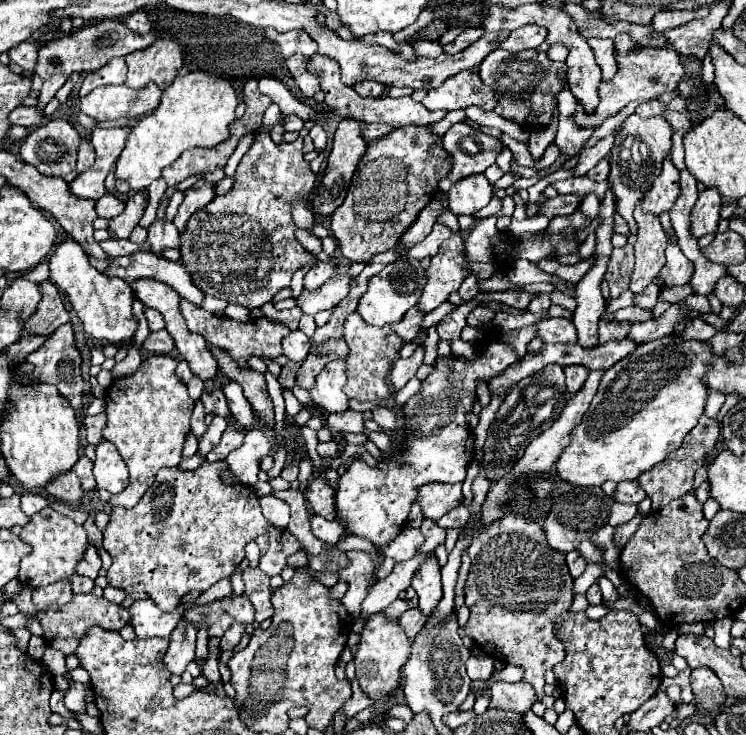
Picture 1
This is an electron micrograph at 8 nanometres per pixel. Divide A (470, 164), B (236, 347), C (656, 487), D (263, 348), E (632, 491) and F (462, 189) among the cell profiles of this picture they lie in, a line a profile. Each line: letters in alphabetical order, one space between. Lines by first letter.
A
B D
C
E
F

